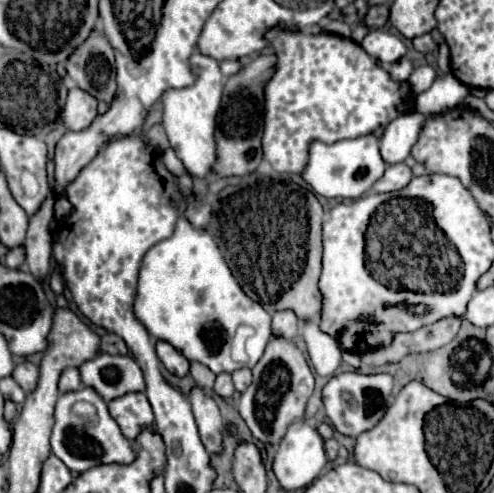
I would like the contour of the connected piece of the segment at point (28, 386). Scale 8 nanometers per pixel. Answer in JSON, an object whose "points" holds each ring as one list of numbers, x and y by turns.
{"points":[[23,362,23,364,15,366,13,378,25,392,33,392,39,382,39,368,33,366,31,362]]}

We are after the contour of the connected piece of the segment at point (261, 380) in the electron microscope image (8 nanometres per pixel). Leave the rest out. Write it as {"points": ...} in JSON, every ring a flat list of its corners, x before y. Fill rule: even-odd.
{"points":[[271,338,265,348,265,354,253,366,253,382,241,394,237,412,261,444,277,446,281,444,289,424,305,418,305,406,313,394,313,386,315,378,301,350,289,340]]}

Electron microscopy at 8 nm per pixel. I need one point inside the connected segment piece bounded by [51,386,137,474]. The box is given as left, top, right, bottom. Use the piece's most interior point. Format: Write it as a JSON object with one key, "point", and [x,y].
{"point":[80,446]}

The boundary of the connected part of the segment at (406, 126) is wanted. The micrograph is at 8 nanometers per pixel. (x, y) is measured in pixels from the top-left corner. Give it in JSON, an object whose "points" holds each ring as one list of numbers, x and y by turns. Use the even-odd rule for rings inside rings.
{"points":[[411,112,411,116,399,116,399,120,393,120,385,128,379,148,385,164,399,164,409,156,411,146,419,136,419,128,423,126,423,120,425,116,421,116,419,112]]}

